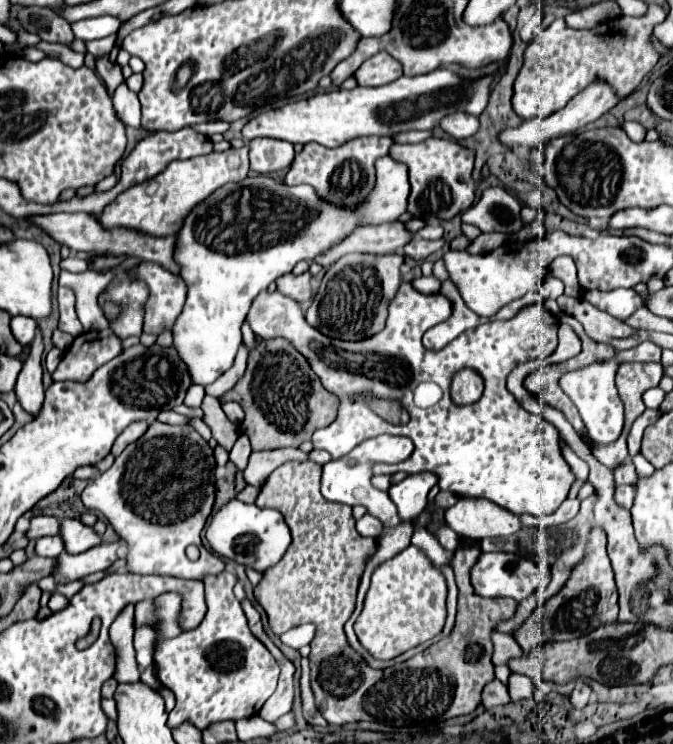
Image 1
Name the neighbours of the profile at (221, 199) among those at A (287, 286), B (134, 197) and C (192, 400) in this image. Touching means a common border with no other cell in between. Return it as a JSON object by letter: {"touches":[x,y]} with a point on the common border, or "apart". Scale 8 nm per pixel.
{"A":{"touches":[283,275]},"B":{"touches":[206,197]},"C":{"touches":[197,384]}}

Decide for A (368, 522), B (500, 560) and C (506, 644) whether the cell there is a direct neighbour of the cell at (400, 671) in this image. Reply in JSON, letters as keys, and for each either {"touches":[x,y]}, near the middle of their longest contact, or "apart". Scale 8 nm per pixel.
{"A":{"touches":[362,535]},"B":{"touches":[481,594]},"C":{"touches":[492,647]}}

